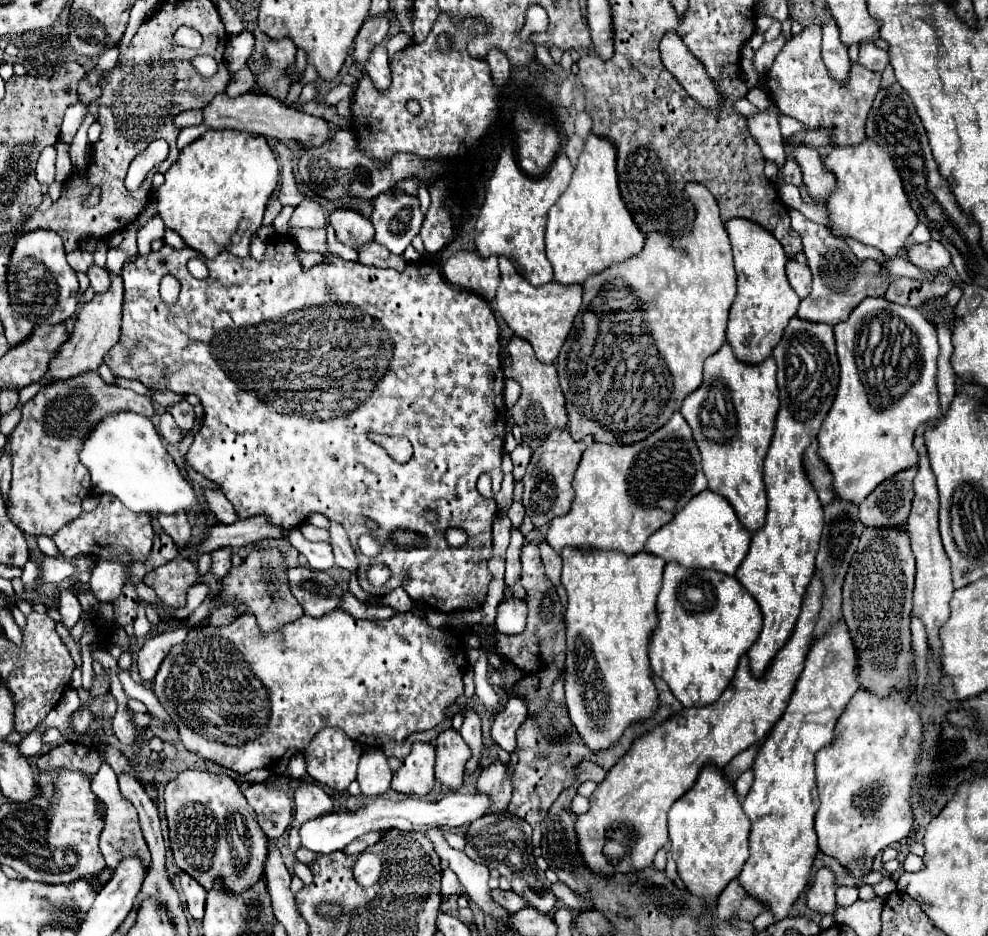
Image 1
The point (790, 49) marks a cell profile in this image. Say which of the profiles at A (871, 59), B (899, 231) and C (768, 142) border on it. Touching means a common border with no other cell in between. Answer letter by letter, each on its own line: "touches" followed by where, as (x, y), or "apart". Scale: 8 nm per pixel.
A: touches (867, 69)
B: touches (849, 145)
C: touches (777, 107)

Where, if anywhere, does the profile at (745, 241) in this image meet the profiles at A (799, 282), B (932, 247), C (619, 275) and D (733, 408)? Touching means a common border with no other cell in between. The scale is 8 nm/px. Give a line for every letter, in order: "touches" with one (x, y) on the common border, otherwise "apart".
A: touches (789, 282)
B: apart
C: touches (735, 277)
D: touches (742, 361)

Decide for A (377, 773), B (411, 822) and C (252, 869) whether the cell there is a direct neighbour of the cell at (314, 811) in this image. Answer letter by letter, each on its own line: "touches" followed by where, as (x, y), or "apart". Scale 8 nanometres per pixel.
A: apart
B: touches (311, 819)
C: apart

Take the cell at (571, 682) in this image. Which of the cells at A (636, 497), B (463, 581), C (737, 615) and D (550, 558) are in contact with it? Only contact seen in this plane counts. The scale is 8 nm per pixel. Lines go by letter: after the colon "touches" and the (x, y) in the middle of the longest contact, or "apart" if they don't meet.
A: touches (603, 550)
B: apart
C: touches (657, 620)
D: touches (562, 567)

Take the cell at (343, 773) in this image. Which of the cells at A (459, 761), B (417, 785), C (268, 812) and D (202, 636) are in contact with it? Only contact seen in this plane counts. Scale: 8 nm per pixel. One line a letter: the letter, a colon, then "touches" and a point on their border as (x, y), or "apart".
A: apart
B: apart
C: apart
D: touches (339, 729)

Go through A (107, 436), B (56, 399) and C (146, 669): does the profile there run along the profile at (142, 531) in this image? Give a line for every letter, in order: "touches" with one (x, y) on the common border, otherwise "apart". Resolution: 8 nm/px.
A: touches (125, 505)
B: touches (65, 524)
C: apart

